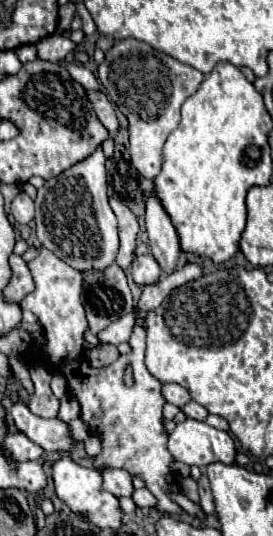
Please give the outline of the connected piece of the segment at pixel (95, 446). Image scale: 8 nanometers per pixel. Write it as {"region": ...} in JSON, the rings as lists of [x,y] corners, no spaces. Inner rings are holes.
{"region":[[[94,433],[88,435],[88,439],[84,441],[84,445],[86,445],[86,453],[88,453],[90,457],[96,457],[96,455],[102,451],[102,441],[100,441],[100,437],[94,435]]]}

